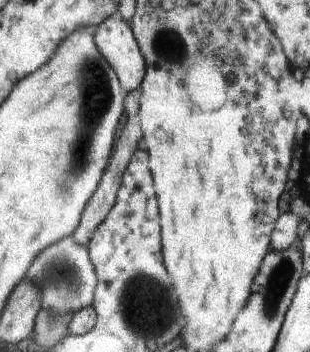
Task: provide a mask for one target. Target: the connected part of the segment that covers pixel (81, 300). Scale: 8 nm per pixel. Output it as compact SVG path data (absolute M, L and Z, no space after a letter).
M70 236L44 250L35 259L27 277L36 284L42 294L42 308L48 308L52 312L75 313L93 305L97 288L95 269L87 247L78 245Z

